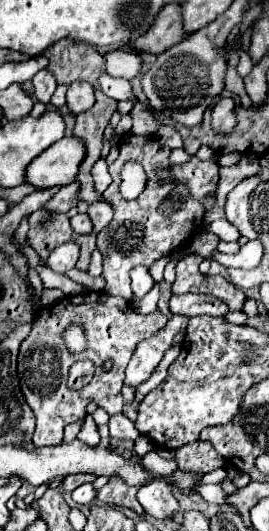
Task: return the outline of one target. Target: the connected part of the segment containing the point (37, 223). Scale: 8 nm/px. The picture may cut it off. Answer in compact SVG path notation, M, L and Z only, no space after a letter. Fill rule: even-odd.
M34 212L30 216L30 228L28 228L28 244L36 250L36 254L40 256L42 264L46 264L46 258L50 254L52 248L56 248L62 240L68 240L72 234L70 228L70 220L64 214L64 218L60 222L54 222L52 216L44 214L44 212Z

